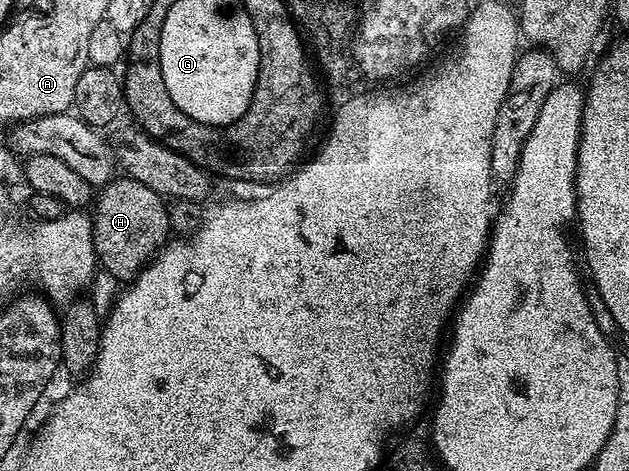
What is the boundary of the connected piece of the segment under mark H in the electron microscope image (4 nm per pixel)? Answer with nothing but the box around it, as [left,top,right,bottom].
[92,175,170,283]

